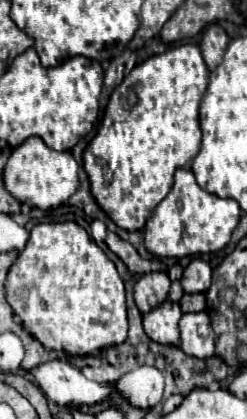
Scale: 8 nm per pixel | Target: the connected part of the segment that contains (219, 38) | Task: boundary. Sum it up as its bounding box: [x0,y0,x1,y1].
[200,25,230,71]

